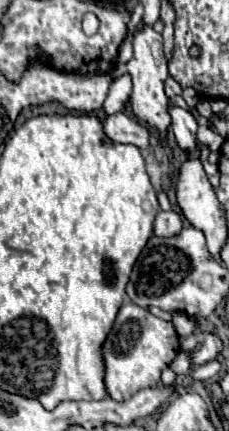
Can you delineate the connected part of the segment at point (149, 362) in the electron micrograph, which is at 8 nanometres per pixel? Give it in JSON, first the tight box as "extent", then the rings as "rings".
{"extent":[103,302,179,400],"rings":[[[133,302],[123,304],[113,322],[113,328],[103,342],[103,364],[105,364],[105,390],[117,400],[129,400],[135,392],[143,388],[155,388],[161,378],[161,370],[173,362],[179,352],[179,336],[171,322],[165,322],[153,316],[149,310],[141,306],[133,306]]]}

